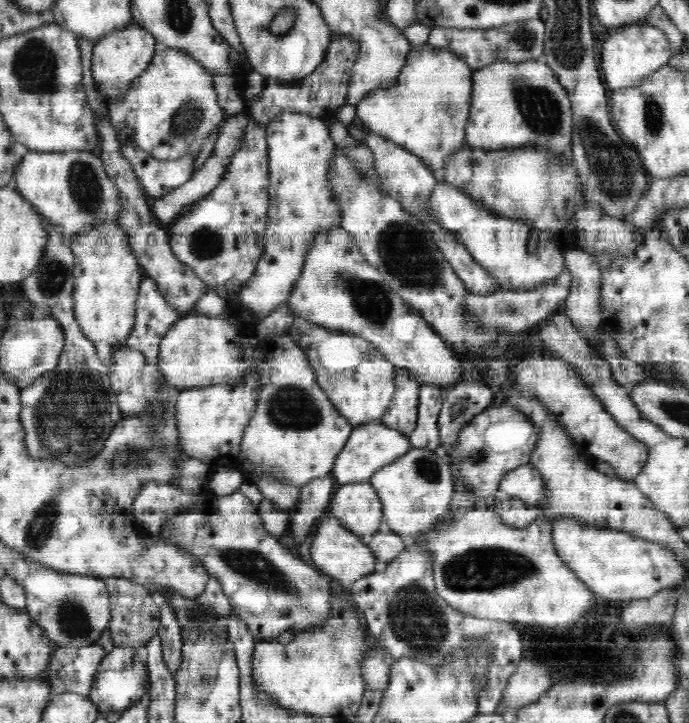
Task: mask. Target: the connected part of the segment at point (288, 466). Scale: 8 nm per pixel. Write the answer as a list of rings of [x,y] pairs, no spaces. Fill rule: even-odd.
[[[289,334],[276,337],[270,345],[264,348],[266,361],[262,361],[258,367],[260,373],[260,392],[256,408],[250,416],[250,422],[244,430],[244,437],[240,444],[239,457],[243,460],[242,472],[254,471],[256,475],[263,477],[272,474],[274,468],[278,474],[276,478],[288,480],[288,483],[302,488],[309,480],[324,476],[331,472],[336,457],[349,440],[355,426],[348,419],[338,413],[334,403],[328,399],[328,395],[322,391],[322,387],[316,383],[314,369],[304,353],[304,349],[292,340]]]

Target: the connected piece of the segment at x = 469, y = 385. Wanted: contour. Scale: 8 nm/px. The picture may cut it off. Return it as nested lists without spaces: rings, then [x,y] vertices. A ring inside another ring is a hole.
[[[461,381],[445,389],[438,414],[438,435],[449,456],[454,456],[460,430],[490,407],[492,398],[492,389],[482,382]]]

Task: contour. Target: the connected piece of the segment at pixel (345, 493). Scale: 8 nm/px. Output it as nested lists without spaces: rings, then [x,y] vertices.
[[[368,481],[340,485],[332,494],[328,516],[336,517],[344,527],[364,540],[384,528],[380,497]]]

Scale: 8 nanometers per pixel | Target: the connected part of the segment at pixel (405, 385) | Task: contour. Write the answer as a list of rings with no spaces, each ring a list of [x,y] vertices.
[[[397,369],[394,396],[380,422],[408,437],[417,424],[418,390],[420,382],[408,370]]]

